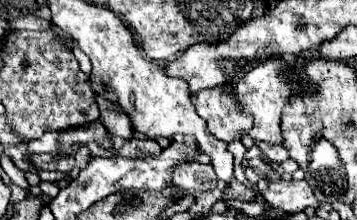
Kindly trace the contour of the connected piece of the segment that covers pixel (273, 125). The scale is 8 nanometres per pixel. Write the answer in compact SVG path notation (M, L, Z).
M269 58L259 62L255 68L251 68L247 72L247 76L243 80L239 80L239 84L235 84L235 98L237 98L237 106L243 114L253 118L253 128L243 132L247 136L251 136L253 140L263 140L271 146L281 144L281 110L283 106L289 102L289 98L293 96L293 86L289 84L289 80L279 80L279 68L283 68L283 64L279 64L279 60Z

